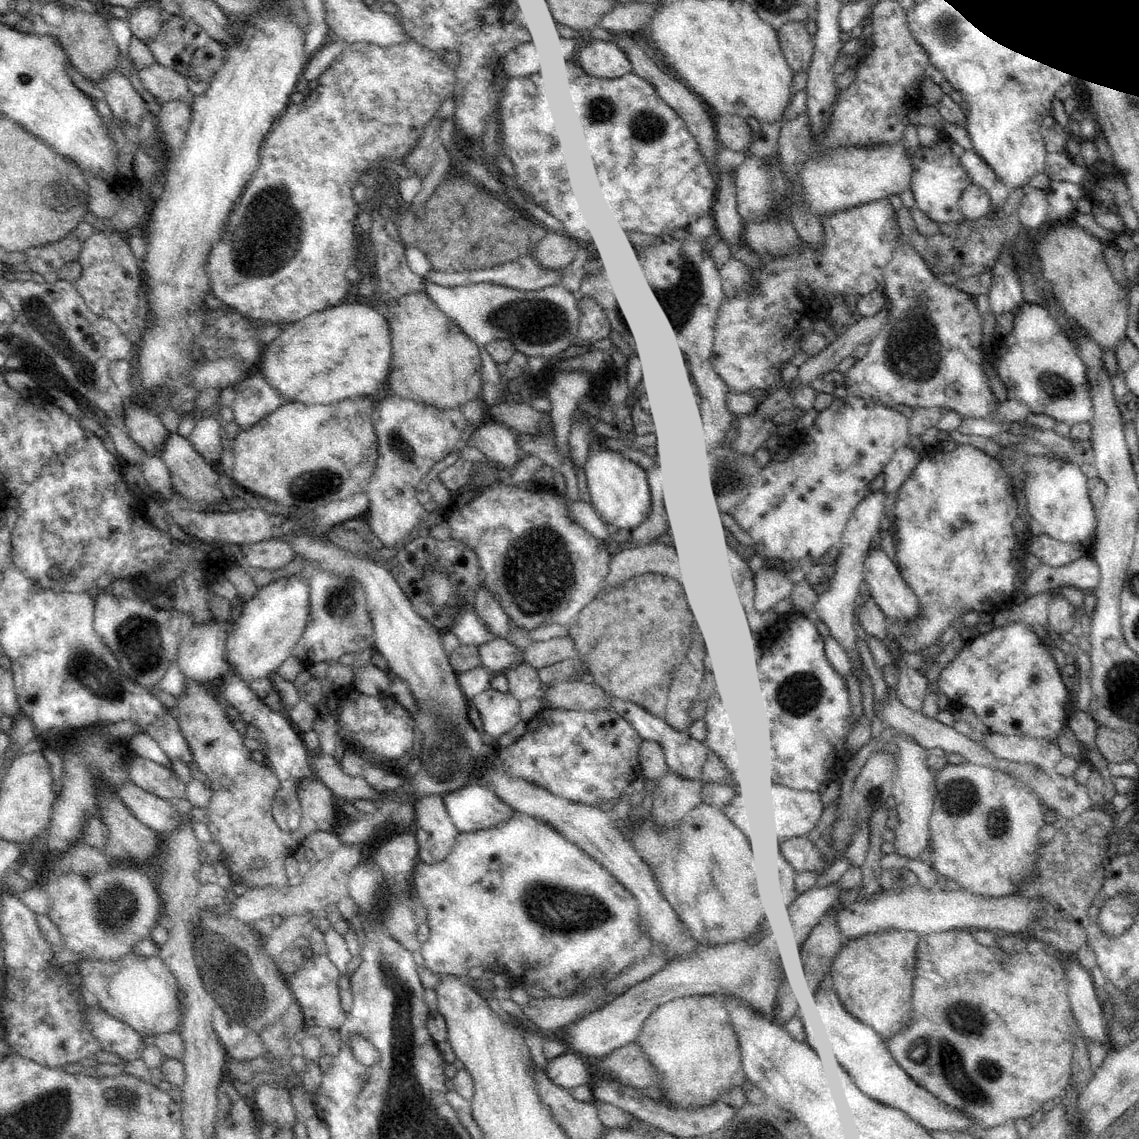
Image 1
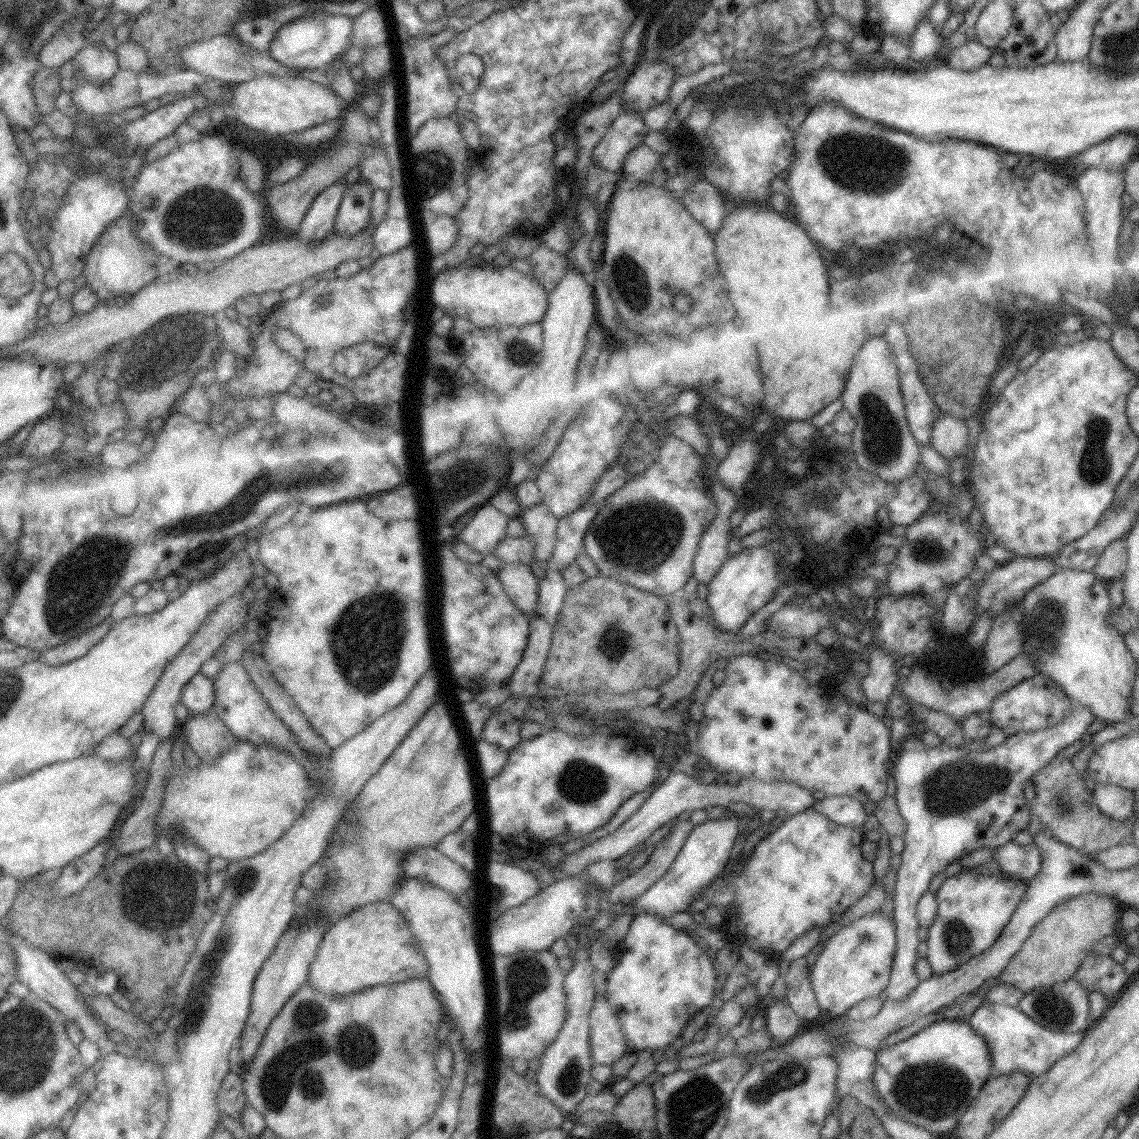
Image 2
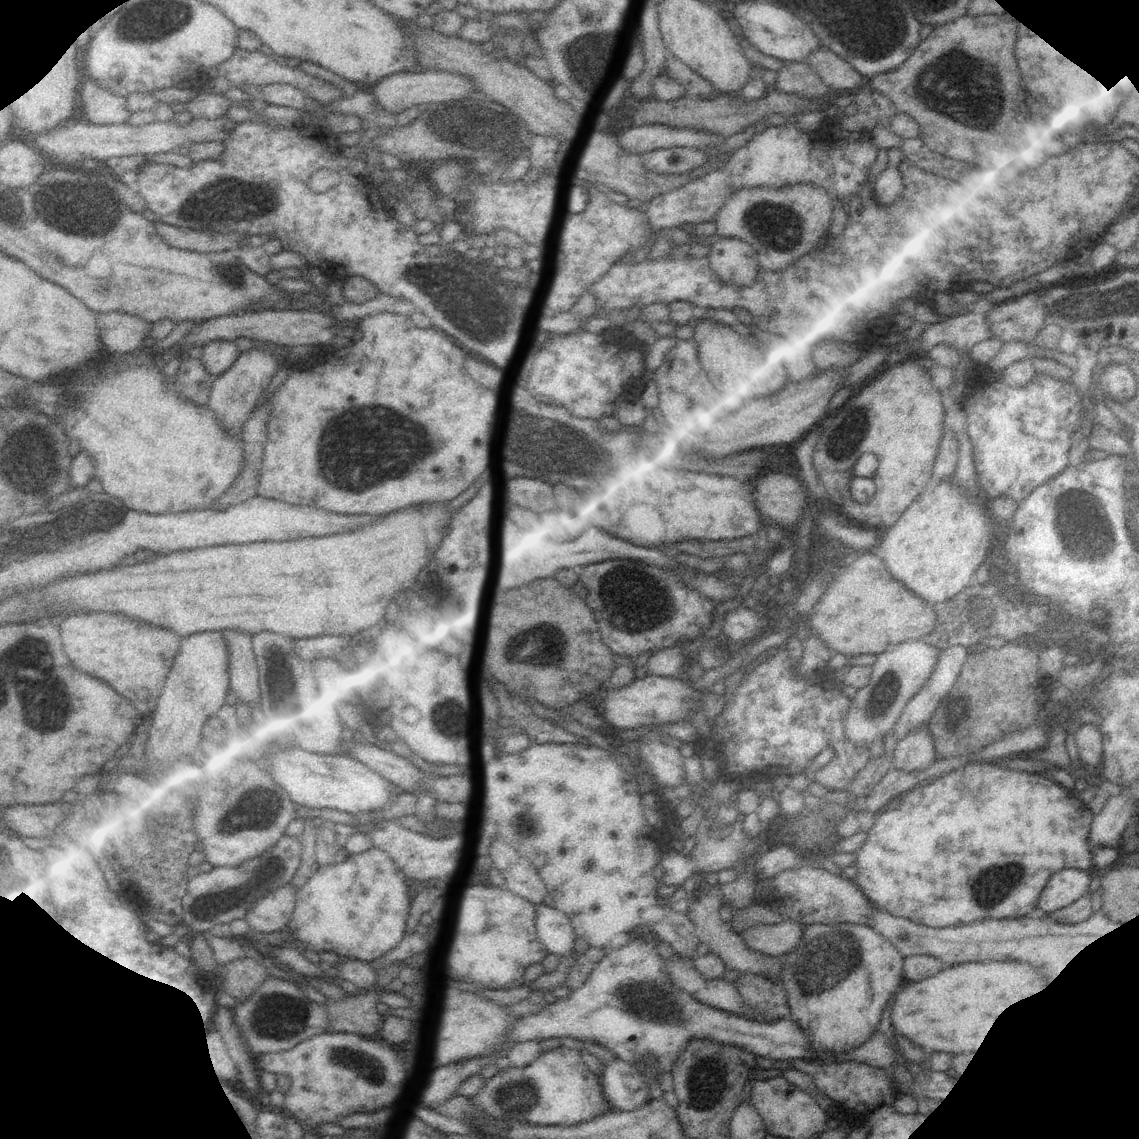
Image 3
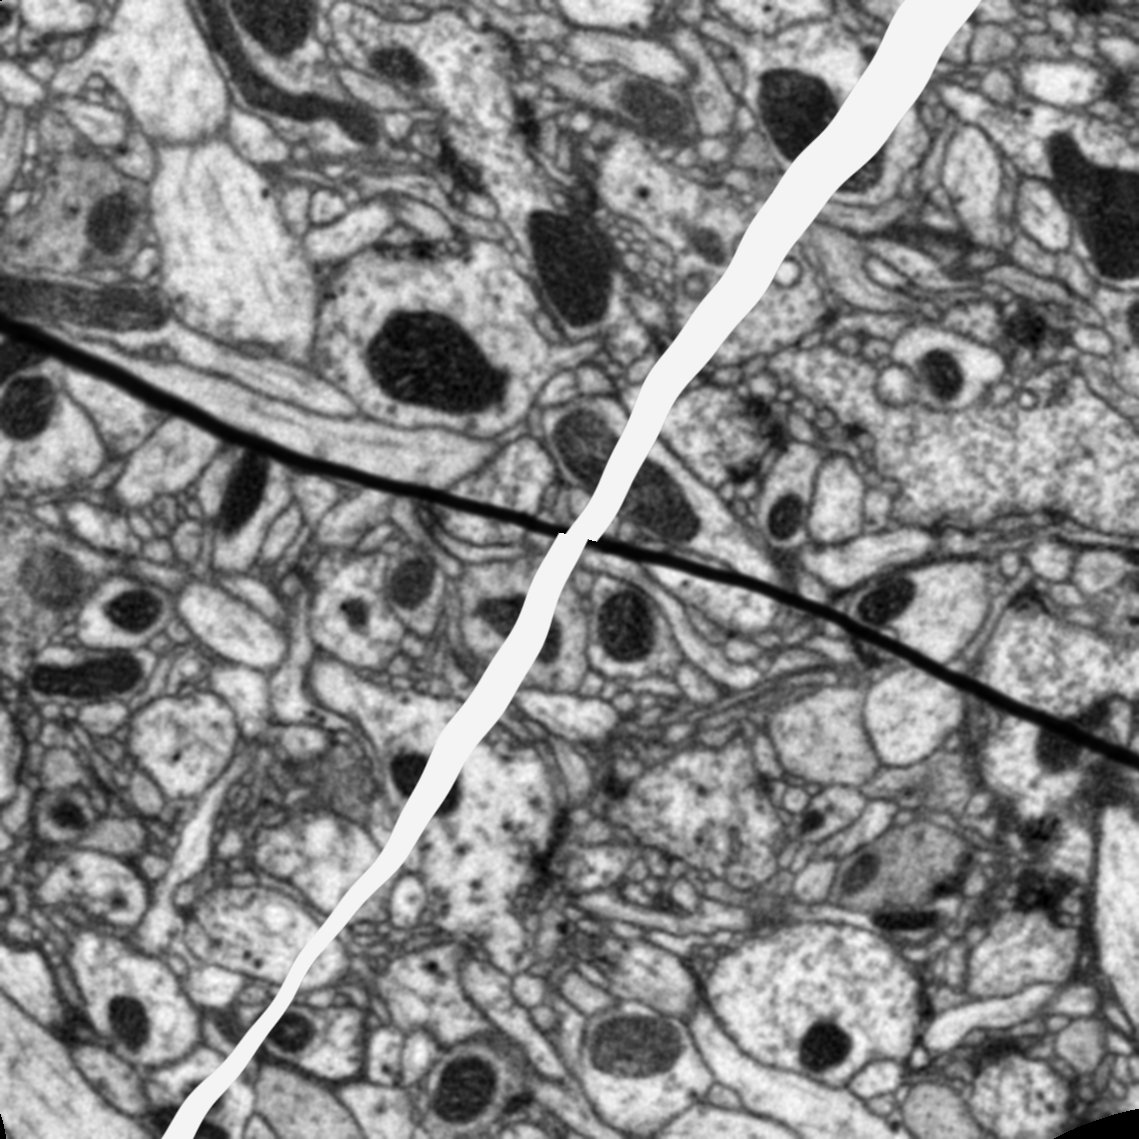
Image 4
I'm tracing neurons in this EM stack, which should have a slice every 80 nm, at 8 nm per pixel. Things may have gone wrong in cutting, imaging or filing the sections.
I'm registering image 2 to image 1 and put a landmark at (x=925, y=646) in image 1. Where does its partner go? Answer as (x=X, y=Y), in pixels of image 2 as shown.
(x=671, y=892)

